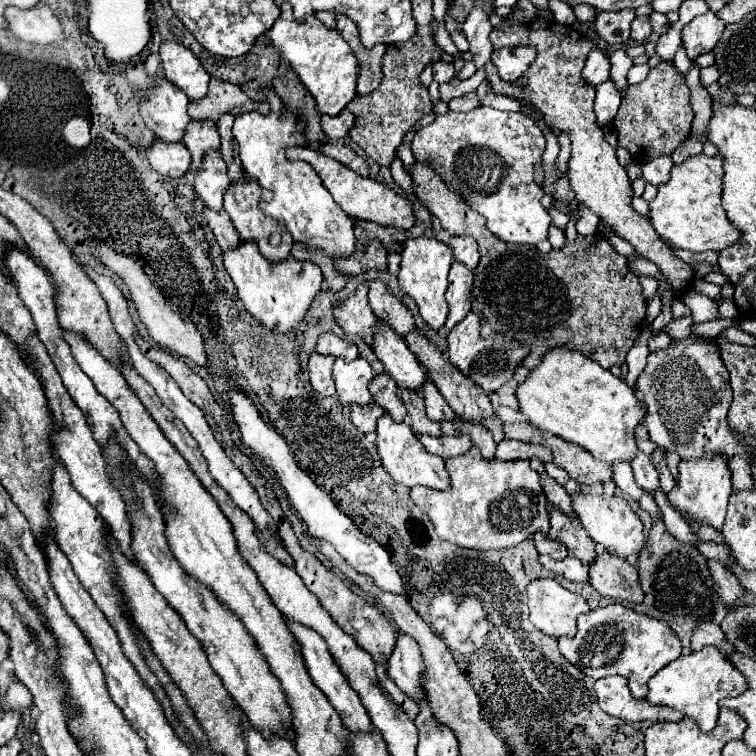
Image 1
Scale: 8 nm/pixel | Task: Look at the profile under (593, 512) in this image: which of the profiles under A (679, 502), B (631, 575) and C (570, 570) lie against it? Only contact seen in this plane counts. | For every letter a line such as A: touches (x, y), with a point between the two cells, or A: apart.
A: apart
B: touches (613, 552)
C: apart

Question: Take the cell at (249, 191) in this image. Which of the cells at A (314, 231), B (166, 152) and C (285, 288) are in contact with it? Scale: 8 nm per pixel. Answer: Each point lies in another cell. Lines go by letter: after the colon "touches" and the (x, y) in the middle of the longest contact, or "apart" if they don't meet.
A: touches (263, 210)
B: apart
C: touches (261, 252)

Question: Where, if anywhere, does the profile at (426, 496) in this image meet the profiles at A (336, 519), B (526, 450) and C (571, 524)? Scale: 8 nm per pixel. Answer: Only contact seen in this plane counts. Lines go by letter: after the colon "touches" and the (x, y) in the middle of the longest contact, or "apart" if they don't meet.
A: apart
B: touches (511, 459)
C: touches (549, 519)

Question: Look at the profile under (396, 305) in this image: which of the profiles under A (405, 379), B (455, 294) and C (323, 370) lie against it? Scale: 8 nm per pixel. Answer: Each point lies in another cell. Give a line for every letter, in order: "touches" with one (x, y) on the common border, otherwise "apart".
A: touches (391, 327)
B: apart
C: apart

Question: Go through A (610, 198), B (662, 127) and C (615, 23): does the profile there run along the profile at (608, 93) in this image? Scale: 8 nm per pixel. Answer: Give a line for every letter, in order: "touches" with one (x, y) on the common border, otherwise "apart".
A: touches (594, 111)
B: touches (619, 107)
C: apart

